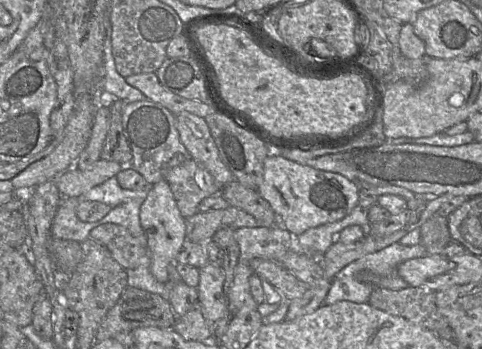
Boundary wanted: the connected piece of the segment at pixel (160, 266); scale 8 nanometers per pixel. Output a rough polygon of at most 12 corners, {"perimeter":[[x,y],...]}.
{"perimeter":[[166,180],[140,208],[152,275],[170,282],[186,224]]}

